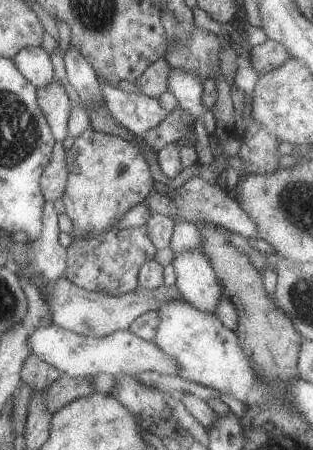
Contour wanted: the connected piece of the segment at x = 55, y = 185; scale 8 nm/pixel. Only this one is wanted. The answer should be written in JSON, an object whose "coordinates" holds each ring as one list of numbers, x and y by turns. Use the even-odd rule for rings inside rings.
{"coordinates":[[57,143,53,146,51,161,43,171,40,183,43,197,46,201,55,201,62,197,67,187,69,169,67,169,67,150]]}

